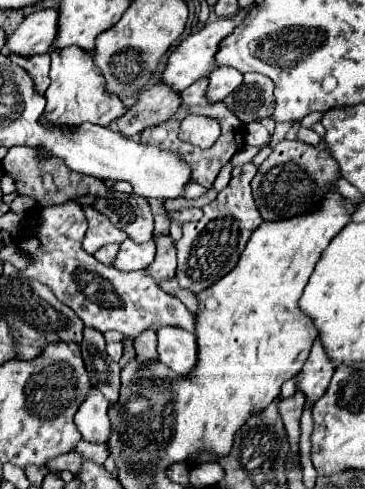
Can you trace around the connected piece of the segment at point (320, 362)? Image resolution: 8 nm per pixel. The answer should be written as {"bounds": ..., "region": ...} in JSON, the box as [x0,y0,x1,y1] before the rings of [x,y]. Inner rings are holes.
{"bounds":[296,339,334,407],"region":[[[316,339],[308,361],[304,363],[304,367],[296,377],[296,387],[298,391],[304,393],[310,407],[326,393],[332,375],[334,375],[334,365],[330,363],[330,359],[326,359],[326,351],[322,351],[322,343],[318,343]]]}

